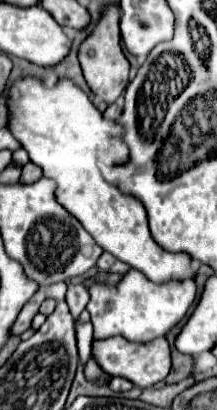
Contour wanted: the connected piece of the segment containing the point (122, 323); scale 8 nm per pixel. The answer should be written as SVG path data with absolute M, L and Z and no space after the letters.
M131 270L123 276L117 286L91 286L91 300L87 310L91 314L91 324L95 328L93 340L103 340L107 336L125 336L133 342L151 342L159 336L165 336L173 326L177 326L197 298L197 286L193 280L155 284L147 280L137 270Z

